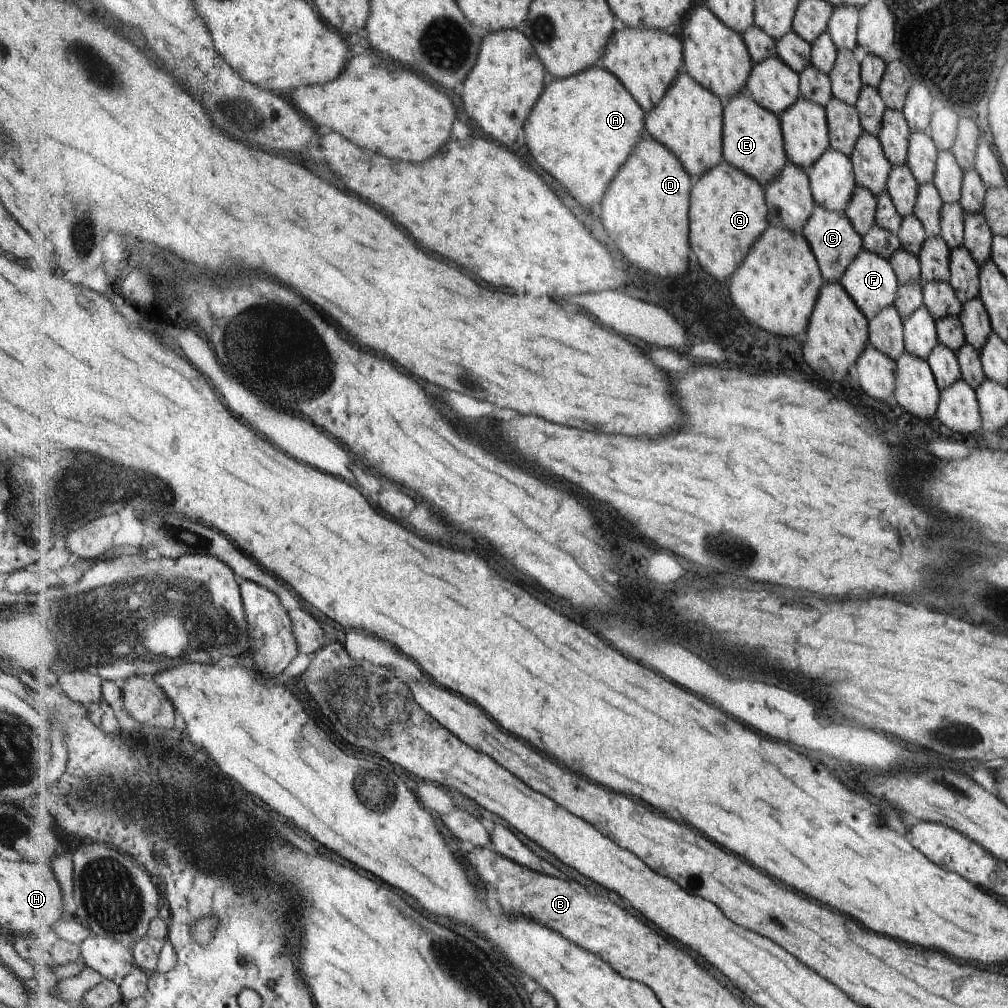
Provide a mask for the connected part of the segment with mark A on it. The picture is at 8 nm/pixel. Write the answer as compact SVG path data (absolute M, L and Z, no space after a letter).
M601 65L595 66L593 69L573 76L573 78L549 79L544 94L536 104L532 114L529 115L528 122L524 126L525 144L530 154L533 154L532 157L539 162L539 166L545 168L551 176L555 176L555 178L575 196L575 200L577 200L577 204L579 204L581 208L593 208L593 206L599 206L599 204L601 204L603 194L607 192L607 188L611 186L611 182L613 182L613 179L617 176L621 167L627 162L636 144L640 142L644 133L646 133L646 113L640 105L640 102L633 96L633 93L629 92L628 88L611 71L603 68Z

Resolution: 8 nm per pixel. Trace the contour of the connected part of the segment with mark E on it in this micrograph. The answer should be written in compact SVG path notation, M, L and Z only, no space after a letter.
M748 92L725 101L724 158L767 188L789 162L780 115L757 104Z

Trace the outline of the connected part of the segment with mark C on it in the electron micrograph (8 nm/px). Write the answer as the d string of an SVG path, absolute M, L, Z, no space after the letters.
M816 205L816 210L802 233L816 253L825 283L840 281L856 256L865 249L864 238L857 232L850 218L845 213L832 213L821 205Z

